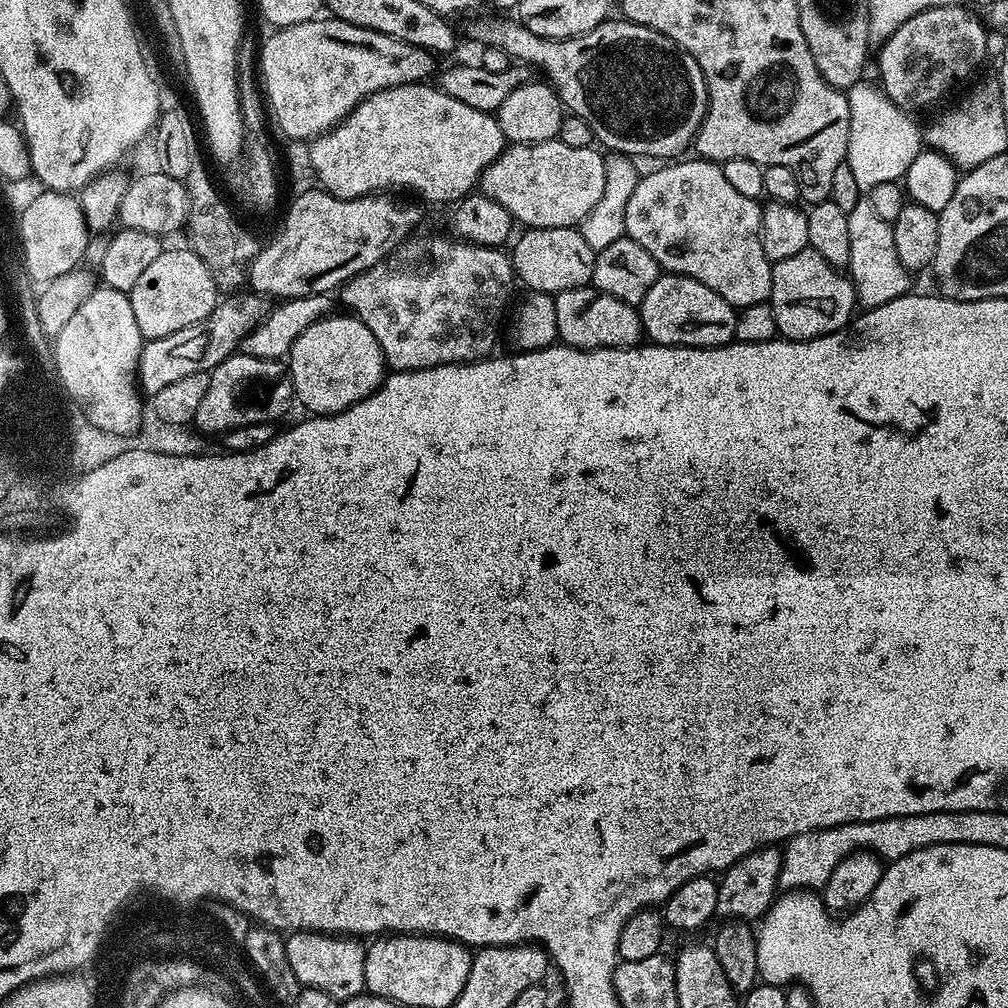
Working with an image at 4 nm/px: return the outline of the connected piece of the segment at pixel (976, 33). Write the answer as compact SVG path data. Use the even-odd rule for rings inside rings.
M927 8L925 12L914 14L883 41L880 48L879 87L885 96L909 114L916 114L919 108L936 104L955 84L960 84L980 63L988 52L988 36L984 28L964 8Z

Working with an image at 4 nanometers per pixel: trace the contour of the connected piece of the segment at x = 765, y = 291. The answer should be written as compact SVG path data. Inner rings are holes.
M703 158L691 159L692 160L681 159L679 162L665 163L668 164L665 168L660 168L657 172L650 173L649 176L641 175L639 179L637 179L636 185L634 186L634 194L630 194L630 200L626 202L624 231L627 239L638 242L638 246L642 246L642 250L649 252L665 273L689 276L698 282L702 282L706 286L710 286L710 290L714 290L714 294L721 296L727 304L732 305L732 307L737 310L749 308L755 304L765 303L772 294L773 261L766 258L766 254L762 250L762 242L760 241L761 205L757 203L756 200L746 198L744 194L738 194L738 190L734 190L734 186L730 186L730 182L726 182L723 167L721 167L719 163Z

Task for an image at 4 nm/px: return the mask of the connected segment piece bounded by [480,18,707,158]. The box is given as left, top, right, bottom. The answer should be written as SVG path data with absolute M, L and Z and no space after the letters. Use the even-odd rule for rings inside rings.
M512 18L512 20L496 20L493 24L482 25L480 28L480 40L482 42L481 45L502 50L513 61L519 62L525 66L531 66L536 70L541 68L541 70L549 76L547 79L550 81L551 87L556 89L556 94L560 97L561 105L563 105L571 115L577 116L583 120L583 122L586 122L587 126L589 126L592 131L593 137L599 142L601 140L606 147L612 148L608 150L611 150L613 153L623 154L629 158L637 158L636 156L679 157L681 155L679 152L682 151L687 144L689 147L689 144L695 139L696 131L700 128L701 121L704 120L704 110L707 107L707 89L704 87L703 73L695 66L688 66L688 69L684 69L683 66L680 65L679 58L681 59L681 57L677 55L671 47L666 46L665 41L661 39L657 33L653 32L651 28L646 28L641 24L634 24L623 18L609 18L603 20L598 26L594 26L594 30L590 30L581 36L571 36L569 40L550 40L534 34L525 24L521 24L519 19Z

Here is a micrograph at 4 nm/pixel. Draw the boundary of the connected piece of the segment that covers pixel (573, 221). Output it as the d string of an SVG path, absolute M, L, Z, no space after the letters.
M558 139L547 140L541 144L512 144L505 147L500 157L484 171L484 175L478 181L478 188L481 193L494 198L513 218L517 225L525 229L530 228L571 228L579 225L590 210L602 198L602 190L606 182L604 173L605 157L595 152L595 147L574 149L566 146Z

